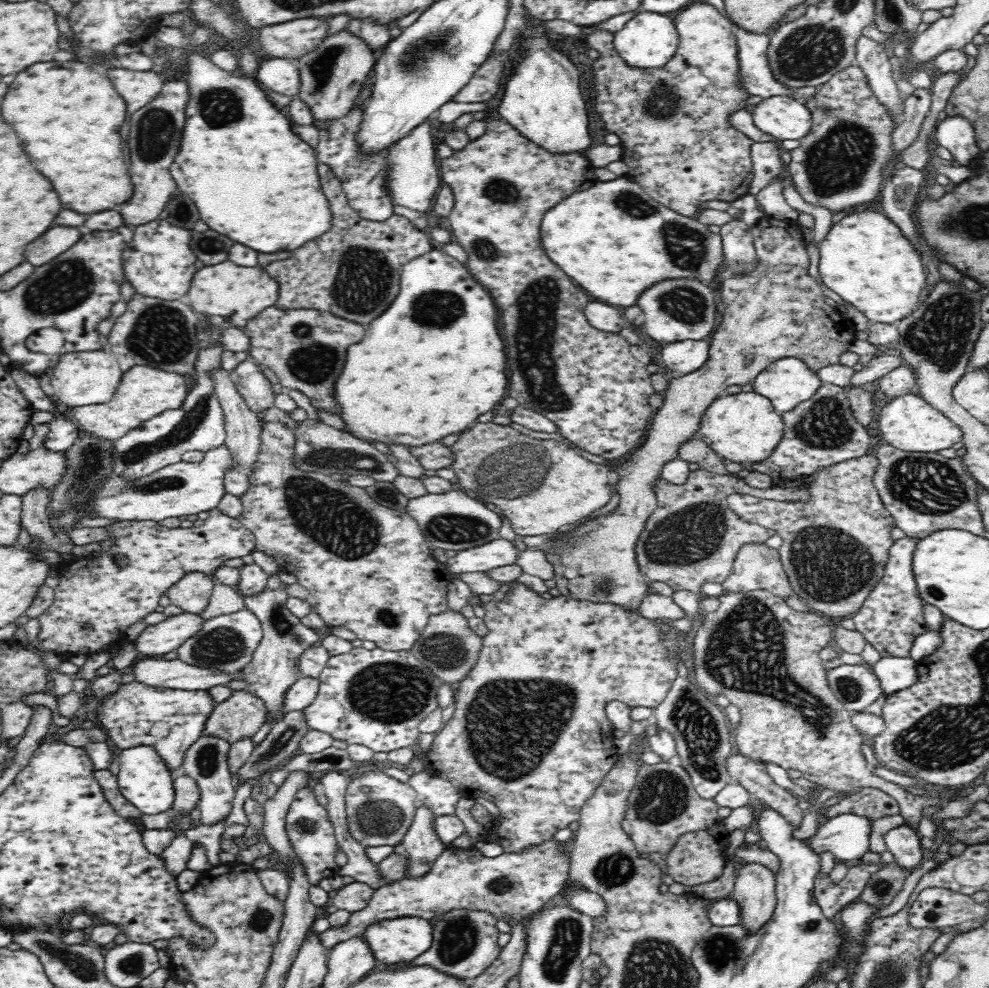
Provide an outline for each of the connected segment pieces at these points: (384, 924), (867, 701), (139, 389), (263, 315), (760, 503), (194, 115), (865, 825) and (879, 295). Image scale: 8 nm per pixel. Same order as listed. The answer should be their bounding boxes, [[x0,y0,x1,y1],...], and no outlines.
[[363,917,433,964],[826,664,883,711],[63,365,189,441],[241,305,364,414],[727,451,895,618],[170,50,332,254],[809,814,872,864],[819,212,926,324]]

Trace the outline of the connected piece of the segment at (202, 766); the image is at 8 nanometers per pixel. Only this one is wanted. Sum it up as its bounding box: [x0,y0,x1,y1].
[182,735,237,826]

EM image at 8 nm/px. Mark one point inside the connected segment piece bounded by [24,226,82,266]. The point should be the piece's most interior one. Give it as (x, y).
(57, 240)

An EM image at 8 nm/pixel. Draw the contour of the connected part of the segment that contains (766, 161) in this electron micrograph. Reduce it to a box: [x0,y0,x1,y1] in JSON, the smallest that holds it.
[748,142,786,194]

